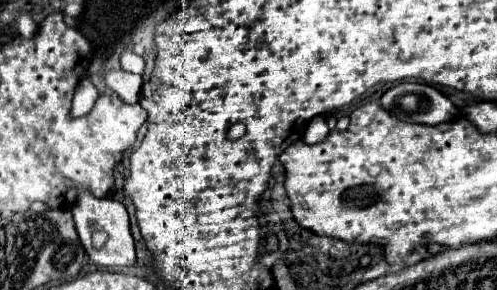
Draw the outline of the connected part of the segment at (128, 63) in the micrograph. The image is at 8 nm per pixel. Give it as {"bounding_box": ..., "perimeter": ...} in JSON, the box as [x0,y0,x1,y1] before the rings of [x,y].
{"bounding_box":[121,50,145,76],"perimeter":[[[125,50],[121,54],[121,68],[127,70],[127,72],[133,72],[133,74],[139,74],[141,76],[143,70],[145,70],[145,60],[141,56],[137,56],[135,52]]]}

